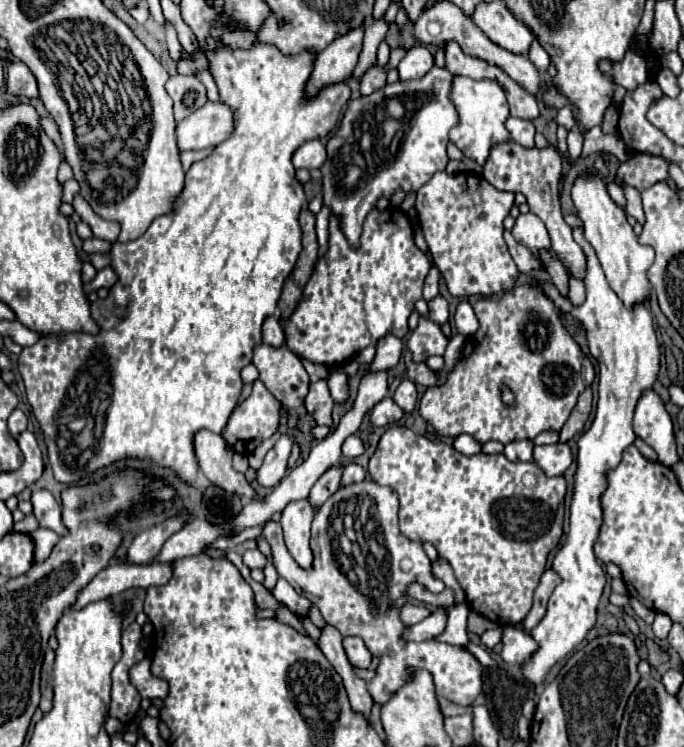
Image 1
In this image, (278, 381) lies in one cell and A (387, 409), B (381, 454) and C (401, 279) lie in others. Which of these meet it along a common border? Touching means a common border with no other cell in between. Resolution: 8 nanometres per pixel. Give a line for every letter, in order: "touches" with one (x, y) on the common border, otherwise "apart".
A: apart
B: apart
C: touches (293, 352)

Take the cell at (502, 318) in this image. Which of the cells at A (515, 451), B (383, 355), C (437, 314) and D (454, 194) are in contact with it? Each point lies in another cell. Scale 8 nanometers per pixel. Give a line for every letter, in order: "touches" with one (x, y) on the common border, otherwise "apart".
A: touches (517, 440)
B: apart
C: apart
D: touches (498, 294)

